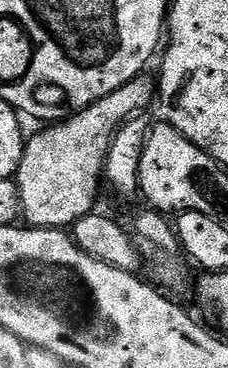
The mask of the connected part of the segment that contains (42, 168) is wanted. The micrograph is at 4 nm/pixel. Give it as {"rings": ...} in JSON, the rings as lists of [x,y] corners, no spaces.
{"rings":[[[138,76],[65,120],[43,127],[46,128],[43,132],[25,141],[16,183],[20,216],[29,227],[66,230],[95,211],[98,183],[103,183],[106,155],[115,132],[130,117],[145,113],[150,100],[152,104],[155,99],[156,84],[148,77]]]}

